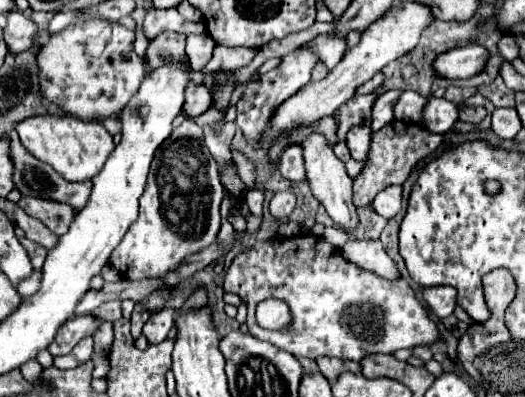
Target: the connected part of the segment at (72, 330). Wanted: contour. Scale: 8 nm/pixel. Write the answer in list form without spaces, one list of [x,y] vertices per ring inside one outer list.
[[[85,314],[85,316],[75,316],[71,318],[71,322],[65,322],[59,328],[59,334],[55,336],[55,342],[51,342],[51,346],[47,348],[53,356],[61,356],[61,354],[69,354],[73,350],[73,346],[83,340],[85,336],[93,336],[93,332],[101,326],[101,320]]]

